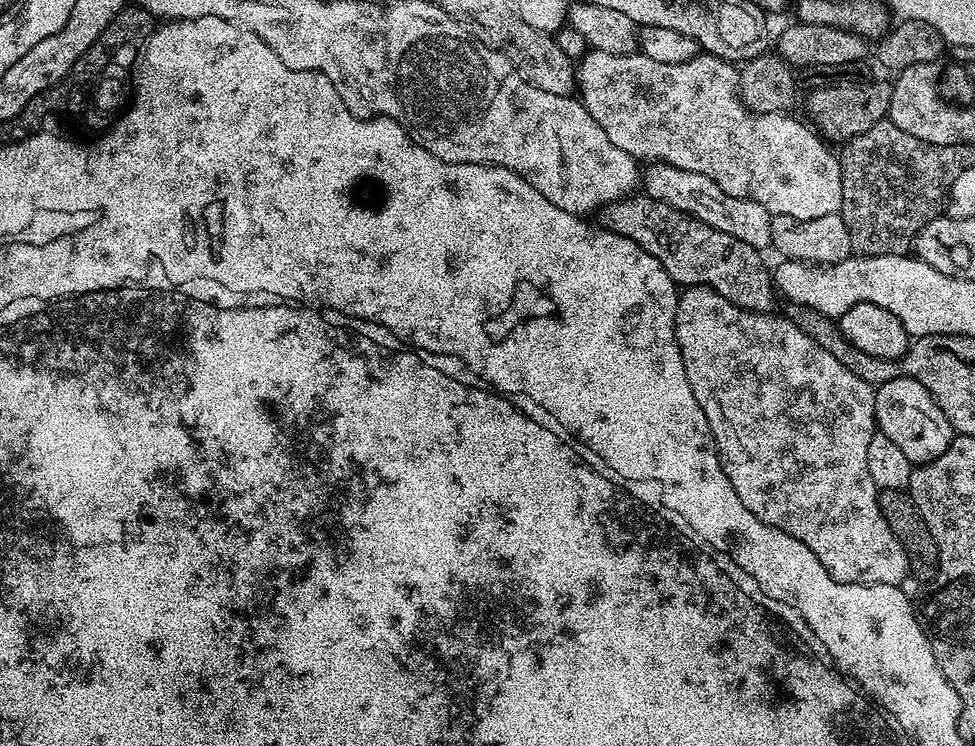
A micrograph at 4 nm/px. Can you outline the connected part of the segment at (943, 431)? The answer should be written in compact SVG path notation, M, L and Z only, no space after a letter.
M893 378L876 388L876 422L879 431L902 449L902 454L906 454L906 458L910 458L916 466L938 458L950 446L954 435L952 424L946 418L946 414L942 414L936 399L928 393L928 388L922 386L922 382L907 378Z

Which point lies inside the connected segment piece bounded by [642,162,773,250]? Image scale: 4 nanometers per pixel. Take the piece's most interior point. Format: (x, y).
(750, 222)

